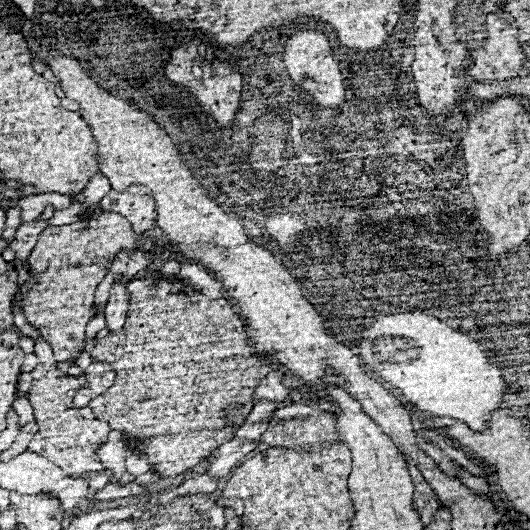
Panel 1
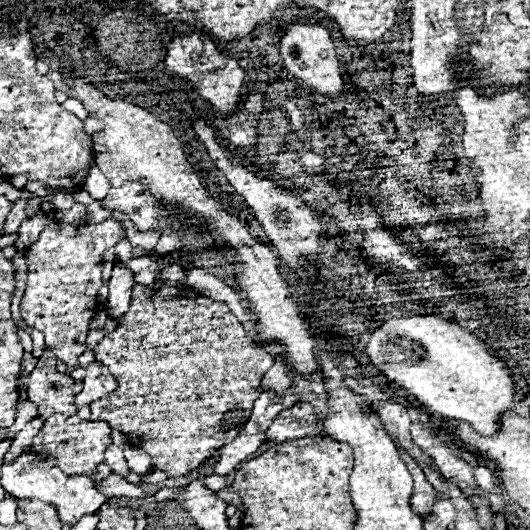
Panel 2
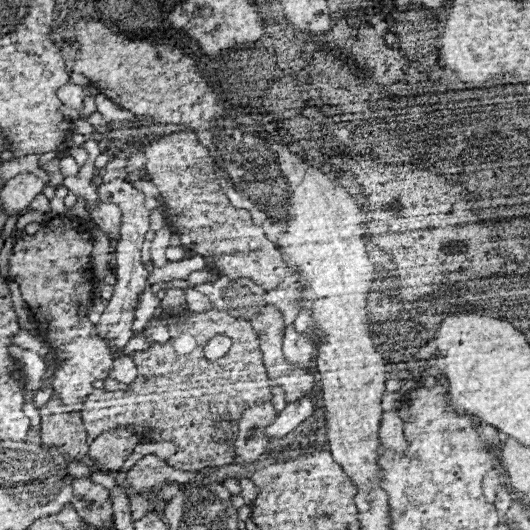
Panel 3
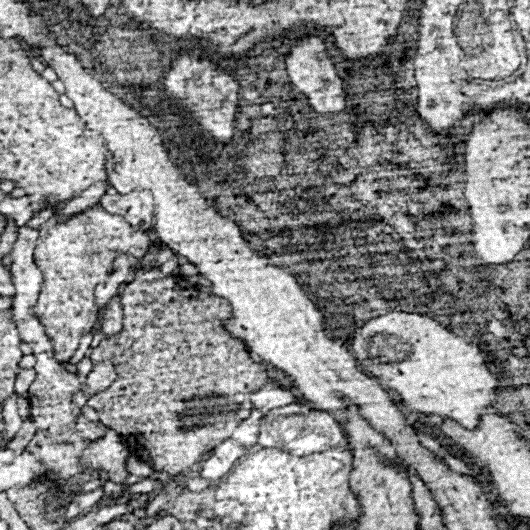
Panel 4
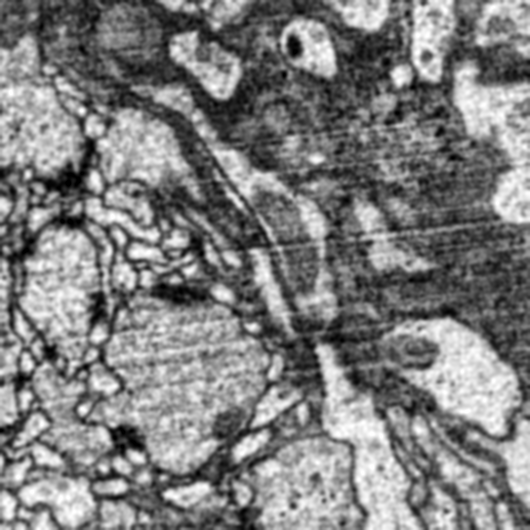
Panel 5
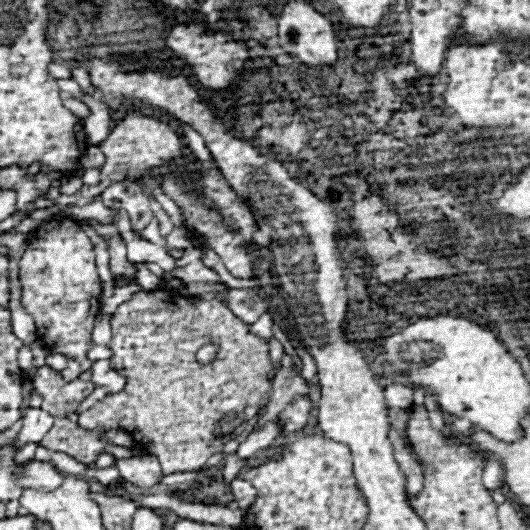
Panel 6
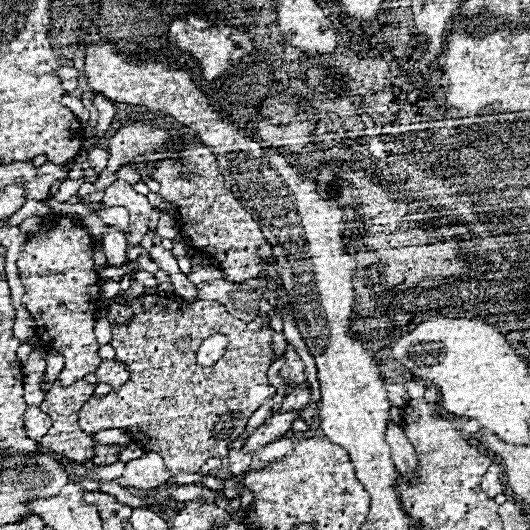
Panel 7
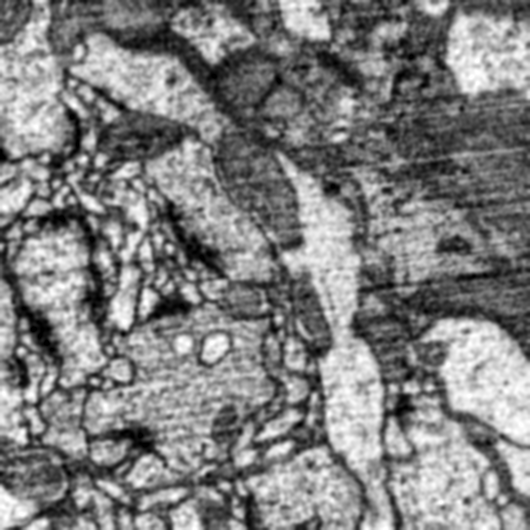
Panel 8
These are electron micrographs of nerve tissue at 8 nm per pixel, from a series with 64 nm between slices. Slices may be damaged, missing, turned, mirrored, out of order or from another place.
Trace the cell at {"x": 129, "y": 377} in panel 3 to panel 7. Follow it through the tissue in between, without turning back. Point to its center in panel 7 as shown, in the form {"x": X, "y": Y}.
{"x": 111, "y": 372}

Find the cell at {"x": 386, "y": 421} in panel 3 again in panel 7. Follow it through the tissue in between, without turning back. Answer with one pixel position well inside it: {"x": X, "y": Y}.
{"x": 402, "y": 452}

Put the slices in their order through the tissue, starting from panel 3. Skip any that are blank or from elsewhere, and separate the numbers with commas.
3, 8, 7, 6, 5, 2, 1, 4

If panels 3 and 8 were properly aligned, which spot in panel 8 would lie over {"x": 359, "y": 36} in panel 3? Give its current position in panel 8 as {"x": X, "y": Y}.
{"x": 359, "y": 36}

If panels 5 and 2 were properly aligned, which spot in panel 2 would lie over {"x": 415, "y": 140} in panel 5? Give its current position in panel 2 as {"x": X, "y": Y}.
{"x": 415, "y": 140}

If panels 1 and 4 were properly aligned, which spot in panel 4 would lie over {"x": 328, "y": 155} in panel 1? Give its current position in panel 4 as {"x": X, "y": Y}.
{"x": 328, "y": 155}

